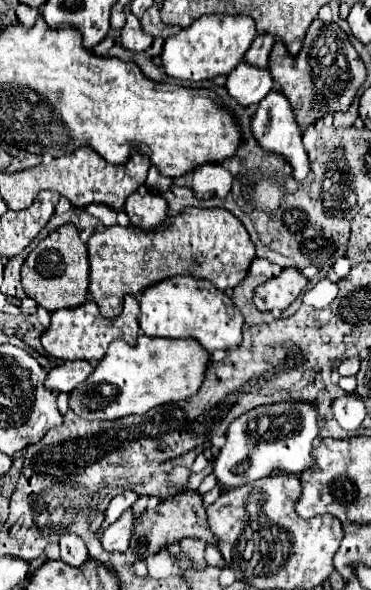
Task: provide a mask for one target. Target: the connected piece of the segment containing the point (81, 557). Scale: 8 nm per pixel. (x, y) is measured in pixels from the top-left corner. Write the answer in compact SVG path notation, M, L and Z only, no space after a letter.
M64 534L60 538L60 554L70 566L82 566L88 560L88 548L76 534Z

